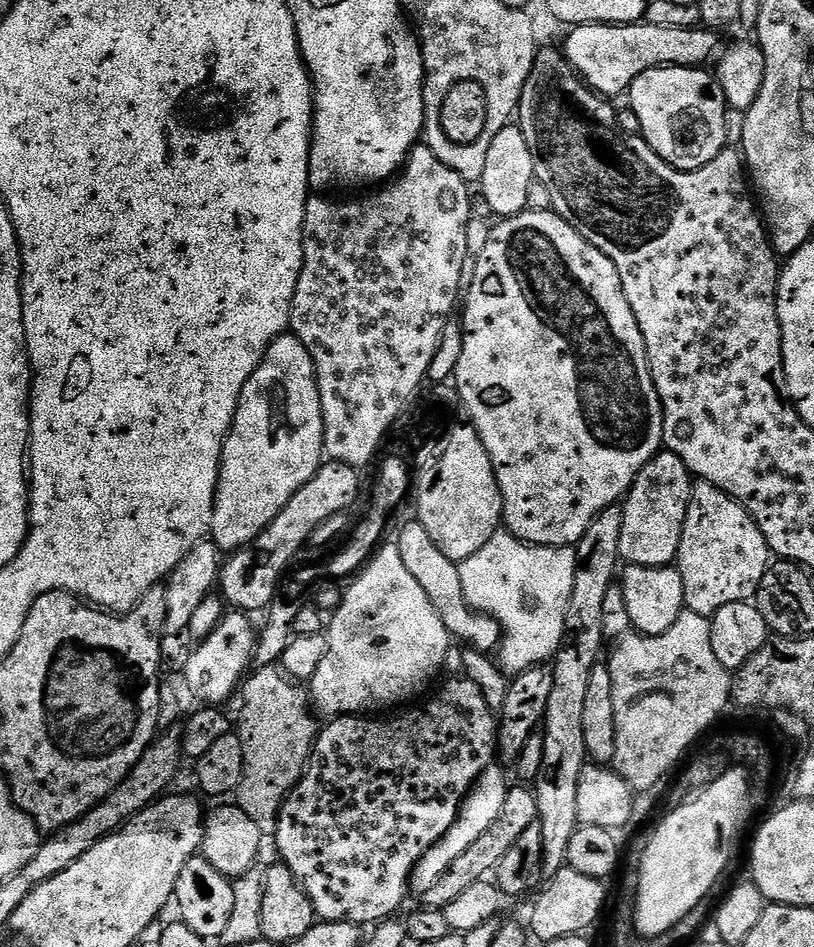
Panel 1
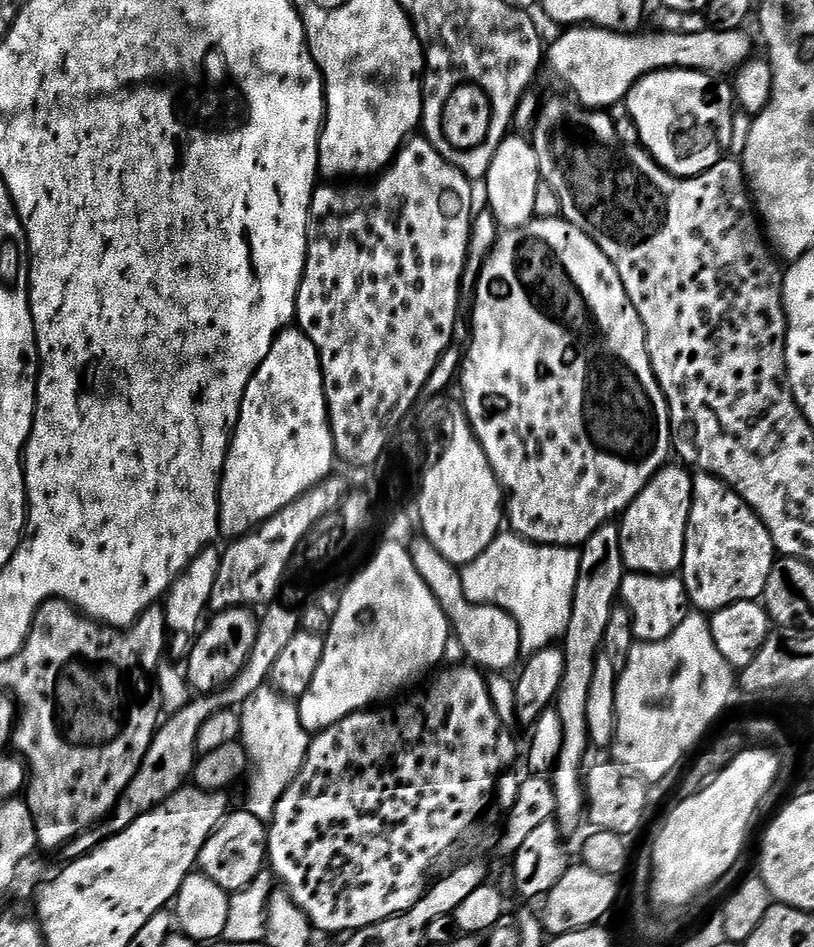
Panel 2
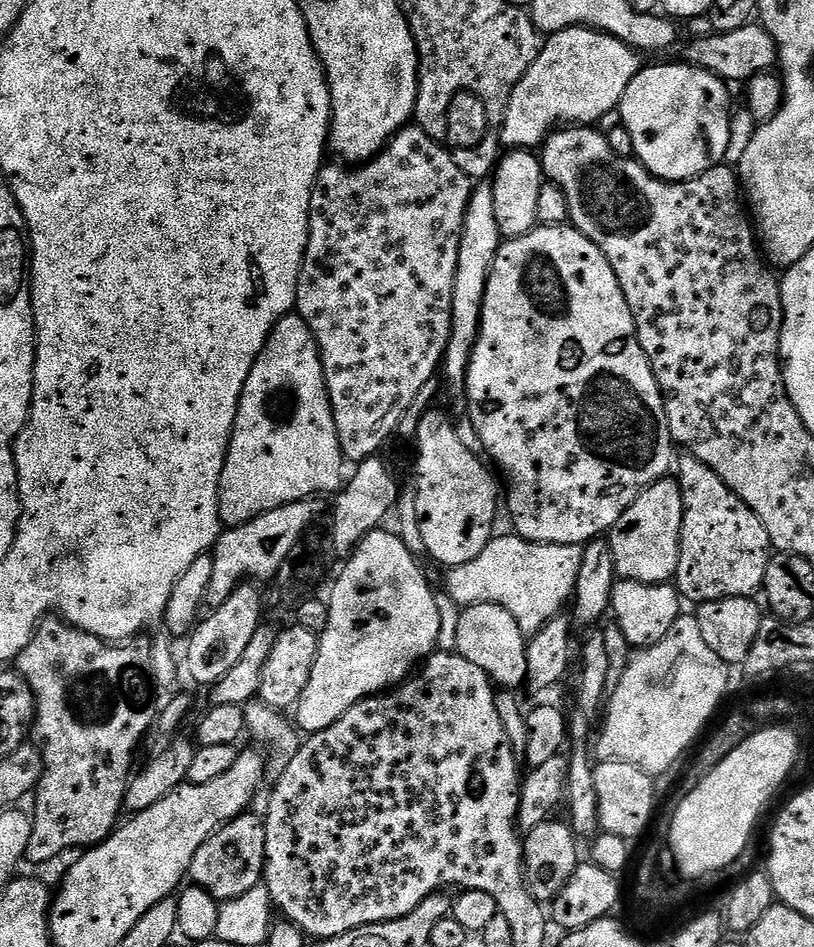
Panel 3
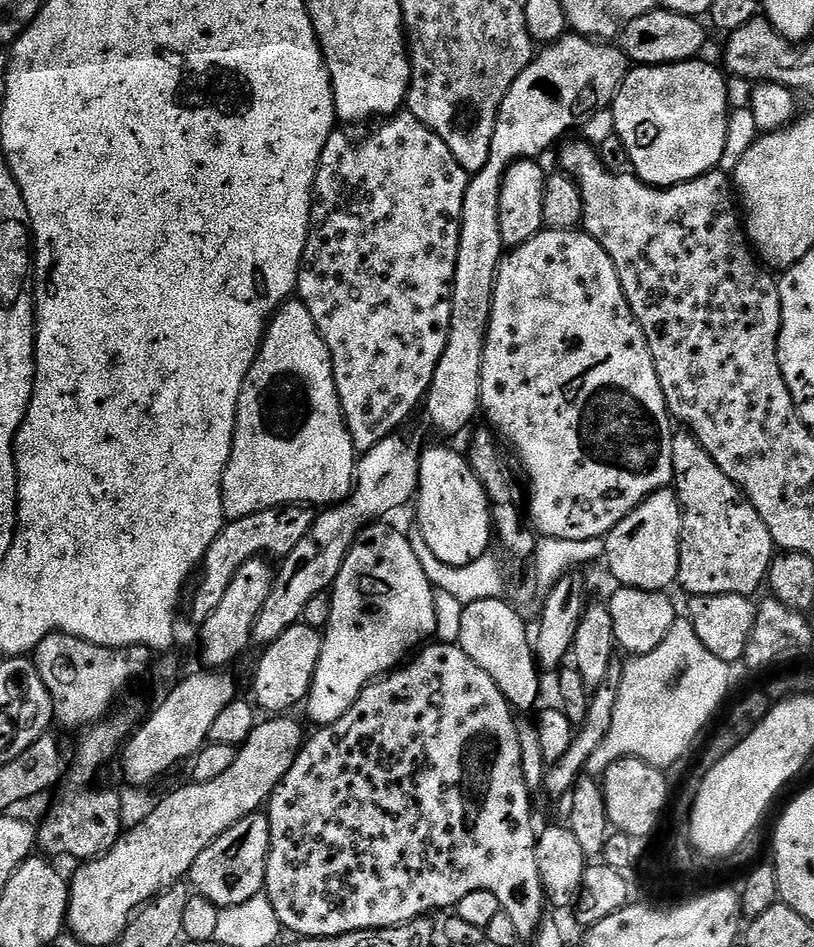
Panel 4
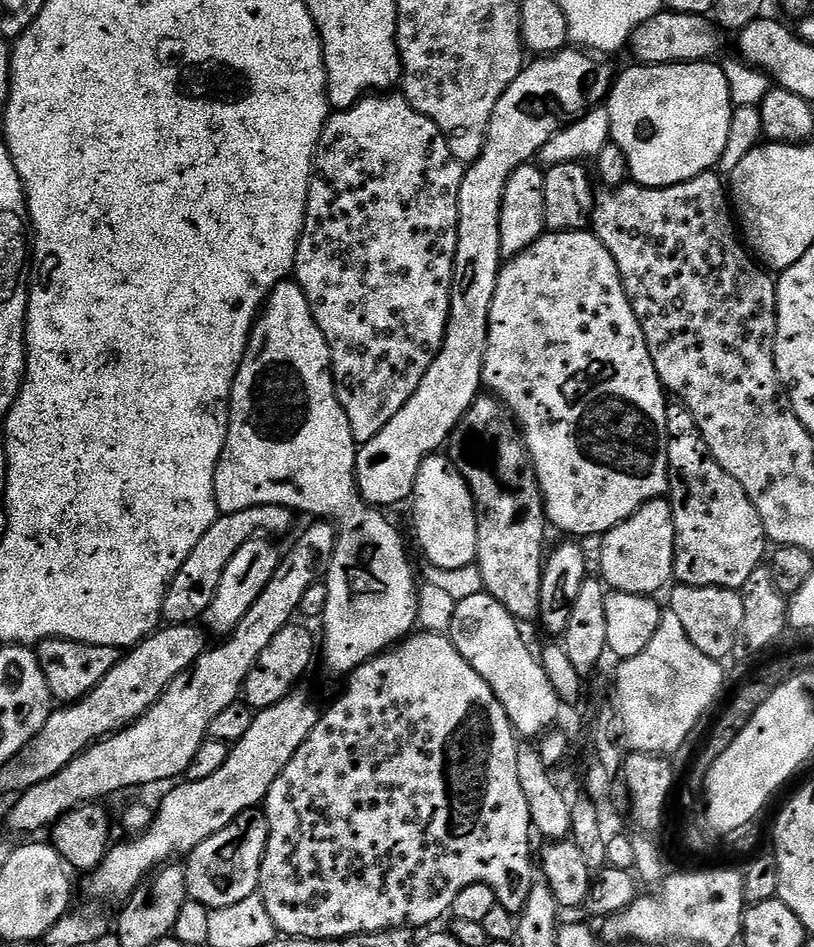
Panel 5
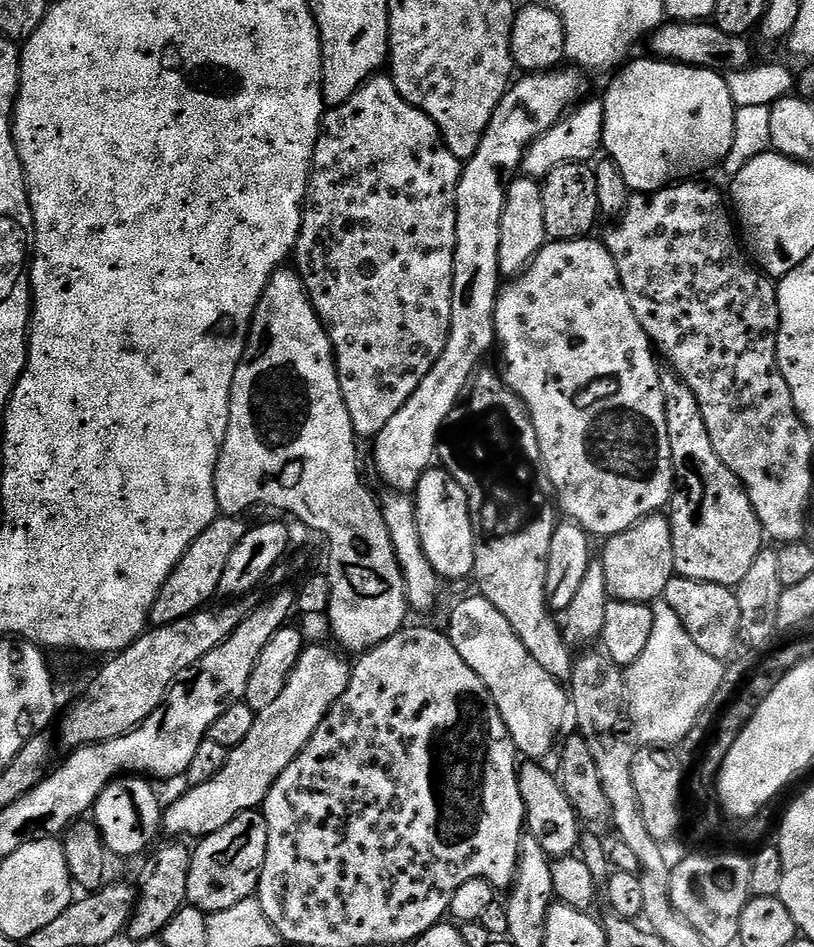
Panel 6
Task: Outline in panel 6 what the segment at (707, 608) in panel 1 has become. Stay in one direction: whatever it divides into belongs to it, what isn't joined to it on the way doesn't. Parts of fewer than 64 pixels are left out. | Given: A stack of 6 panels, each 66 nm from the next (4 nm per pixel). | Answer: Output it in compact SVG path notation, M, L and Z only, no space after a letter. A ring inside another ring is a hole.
M671 370L661 371L660 385L666 410L666 438L670 438L672 472L676 475L667 513L674 542L675 575L735 589L765 547L764 528L758 522L758 514L742 482L728 469L726 462L718 458L714 442L710 442L710 430L706 430L706 418L702 418L702 406L698 406L698 398L694 398L694 390Z

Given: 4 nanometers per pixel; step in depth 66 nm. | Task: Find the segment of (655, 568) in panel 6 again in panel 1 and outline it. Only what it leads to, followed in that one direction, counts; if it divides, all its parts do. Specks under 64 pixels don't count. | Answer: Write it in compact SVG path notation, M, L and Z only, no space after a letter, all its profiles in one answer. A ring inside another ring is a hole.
M667 450L657 452L654 459L640 471L622 504L624 517L620 559L625 565L667 568L675 561L680 549L693 483L694 477L682 458Z

